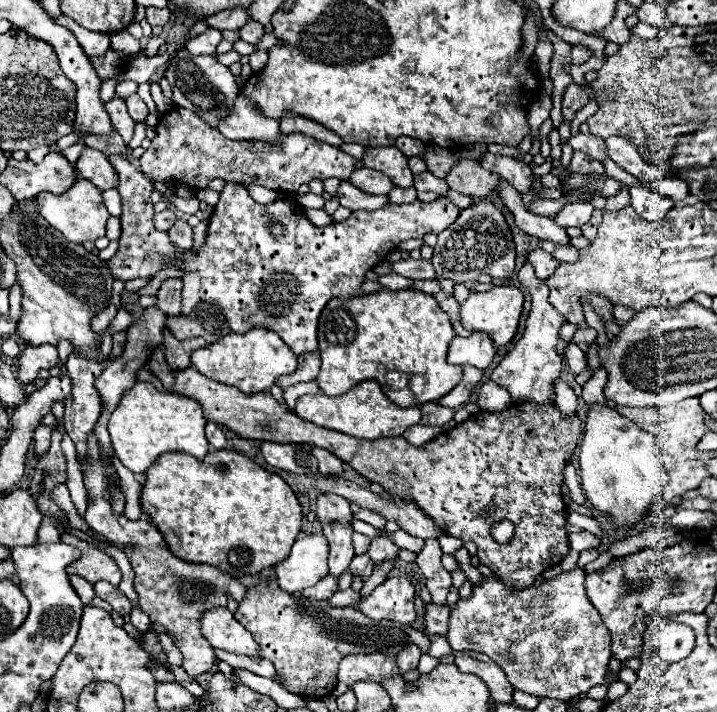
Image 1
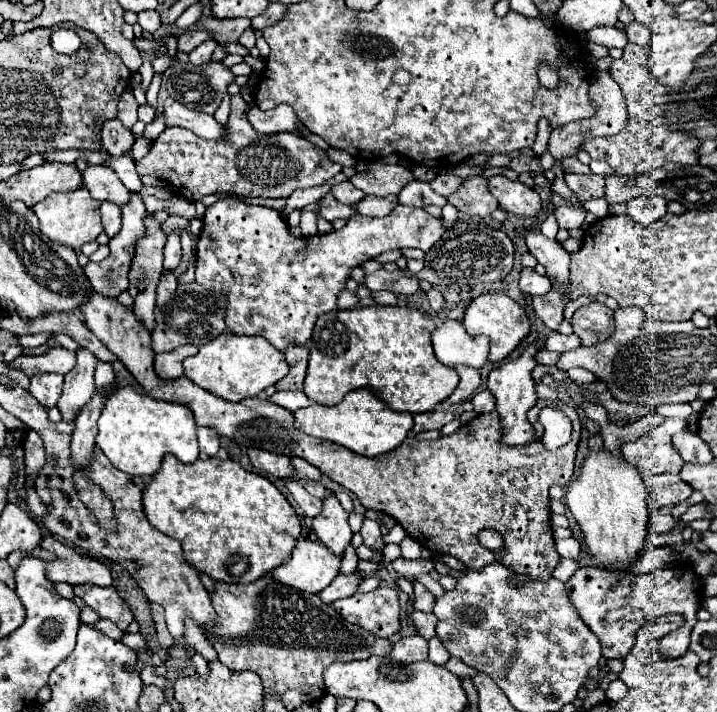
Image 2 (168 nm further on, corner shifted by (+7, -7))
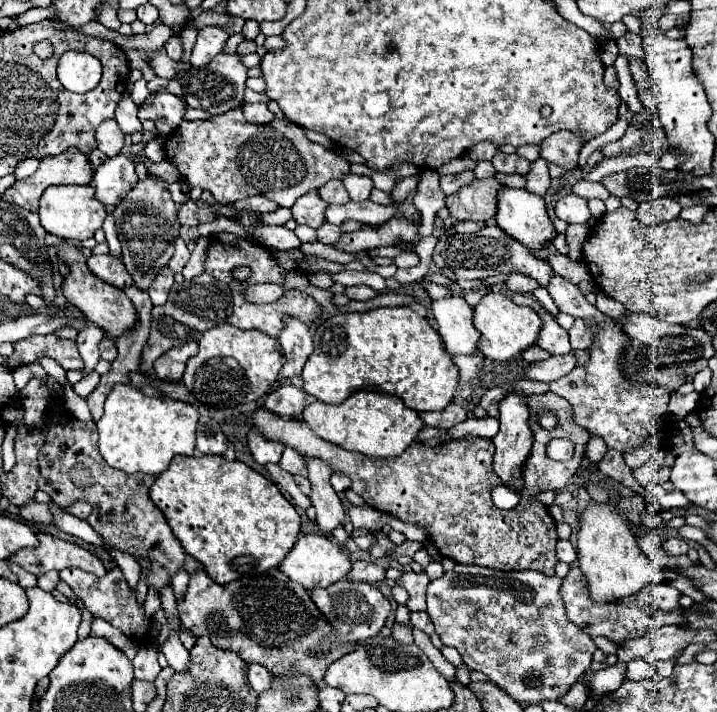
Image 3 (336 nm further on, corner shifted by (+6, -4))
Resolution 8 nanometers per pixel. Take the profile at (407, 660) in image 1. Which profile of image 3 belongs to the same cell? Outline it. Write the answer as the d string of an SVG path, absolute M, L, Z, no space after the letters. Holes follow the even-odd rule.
M395 625L395 627L393 627L393 639L395 639L399 645L411 645L411 643L413 643L411 629L405 627L405 625Z

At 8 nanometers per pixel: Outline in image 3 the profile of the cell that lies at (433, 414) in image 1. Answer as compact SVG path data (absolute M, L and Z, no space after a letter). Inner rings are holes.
M449 403L443 411L437 411L437 413L421 413L421 419L429 427L449 429L449 427L455 427L457 423L461 423L461 421L467 419L467 409L463 409L461 405Z

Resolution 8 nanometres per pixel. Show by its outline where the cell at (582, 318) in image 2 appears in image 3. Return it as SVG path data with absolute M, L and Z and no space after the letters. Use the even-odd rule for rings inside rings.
M575 319L575 325L569 329L569 337L571 337L573 349L589 349L595 341L593 331L589 329L589 325L583 319Z

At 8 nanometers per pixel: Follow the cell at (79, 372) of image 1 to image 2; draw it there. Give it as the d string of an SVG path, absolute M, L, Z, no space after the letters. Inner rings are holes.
M78 348L76 350L76 366L64 376L64 390L58 400L58 410L62 412L62 420L72 422L78 412L88 404L94 392L94 370L96 370L96 356L92 352Z

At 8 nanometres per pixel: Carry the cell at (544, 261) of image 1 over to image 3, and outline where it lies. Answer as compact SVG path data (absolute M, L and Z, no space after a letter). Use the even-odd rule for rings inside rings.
M509 273L505 285L511 293L533 293L537 287L541 287L537 285L537 281L533 281L531 277L525 277L523 273Z

